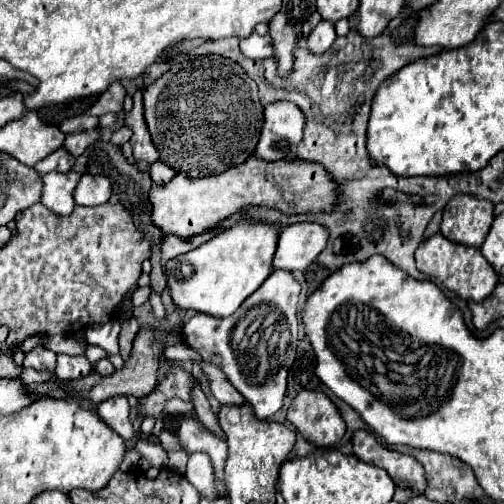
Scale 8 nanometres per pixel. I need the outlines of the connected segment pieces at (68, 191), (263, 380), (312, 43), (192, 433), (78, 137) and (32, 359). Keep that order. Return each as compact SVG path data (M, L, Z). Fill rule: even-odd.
M48 173L42 175L42 199L40 203L54 211L56 215L70 215L76 207L74 203L74 189L80 181L80 173Z
M276 269L238 309L226 319L196 313L184 327L184 343L198 351L206 361L222 367L228 381L246 397L258 419L272 417L286 395L288 369L296 359L298 323L296 303L300 283L290 271Z
M322 19L322 21L312 29L312 33L310 33L310 37L308 37L308 49L310 49L312 53L324 53L324 51L328 51L328 47L334 43L334 39L336 39L334 23L328 23L328 21Z
M184 419L180 423L180 429L178 429L178 441L180 441L182 449L186 449L188 453L206 451L212 457L212 465L214 465L216 477L220 481L224 481L224 461L226 461L228 449L226 449L226 443L222 439L218 439L216 435L206 431L196 421Z
M96 127L94 131L80 131L80 133L74 133L74 135L68 135L66 141L64 141L64 147L68 147L68 151L72 151L72 155L82 155L84 149L94 143L96 139L100 139L100 129ZM92 137L92 141L90 141Z
M38 345L30 353L26 353L24 367L32 367L38 371L54 371L56 369L56 353L44 345Z

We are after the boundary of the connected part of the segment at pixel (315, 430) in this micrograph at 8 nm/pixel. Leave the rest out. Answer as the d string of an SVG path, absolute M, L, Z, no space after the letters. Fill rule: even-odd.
M300 391L292 399L288 421L318 447L334 447L346 433L338 407L322 391Z

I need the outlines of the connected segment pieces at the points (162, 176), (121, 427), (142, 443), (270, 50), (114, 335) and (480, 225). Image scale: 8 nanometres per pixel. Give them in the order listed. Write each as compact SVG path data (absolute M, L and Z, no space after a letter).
M156 161L156 163L150 165L150 175L152 175L152 181L156 181L156 185L164 185L164 183L172 181L176 171L172 167L168 167L166 163Z
M116 395L116 397L110 397L98 405L98 415L104 419L104 423L108 423L108 427L112 427L126 441L130 441L134 437L134 427L130 421L130 409L132 407L128 403L128 397Z
M138 439L136 449L140 449L142 457L146 457L146 459L152 461L152 467L164 467L166 461L168 461L166 451L158 443L154 443L150 439Z
M252 33L246 39L240 39L240 51L250 59L266 59L274 55L274 45L270 35Z
M110 321L110 323L94 323L88 325L84 331L84 337L90 345L100 345L106 353L118 353L118 333L120 333L120 323Z
M454 195L442 217L440 233L460 245L480 247L494 221L494 203L474 195Z

